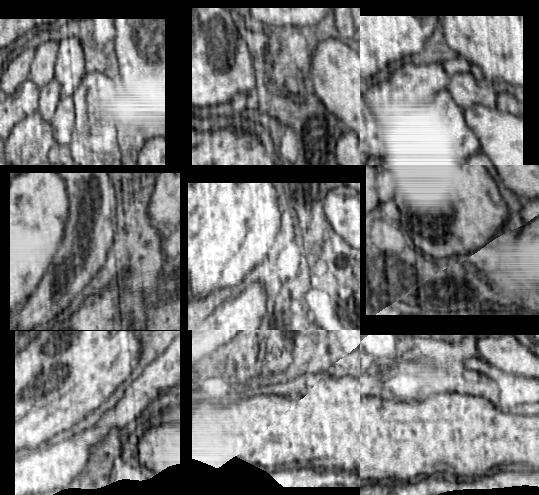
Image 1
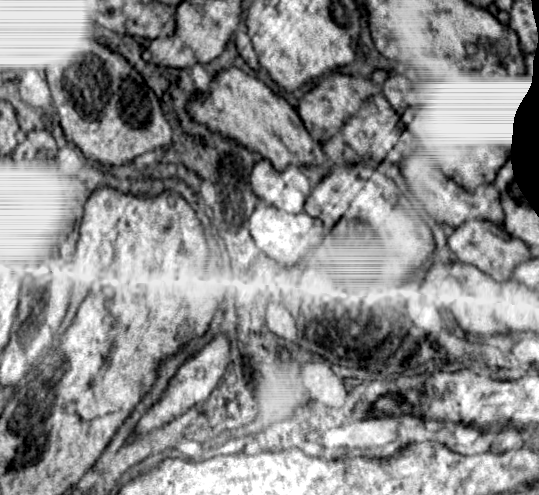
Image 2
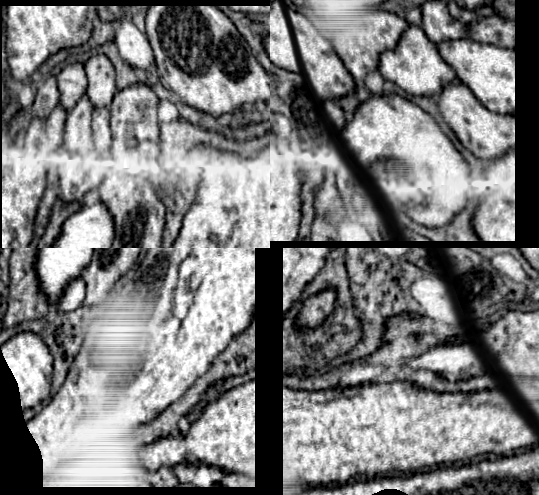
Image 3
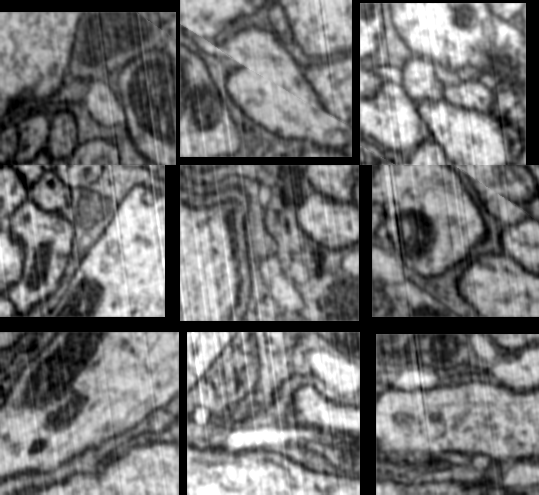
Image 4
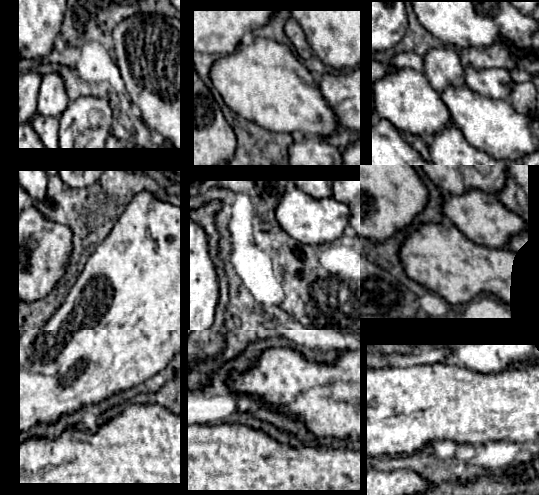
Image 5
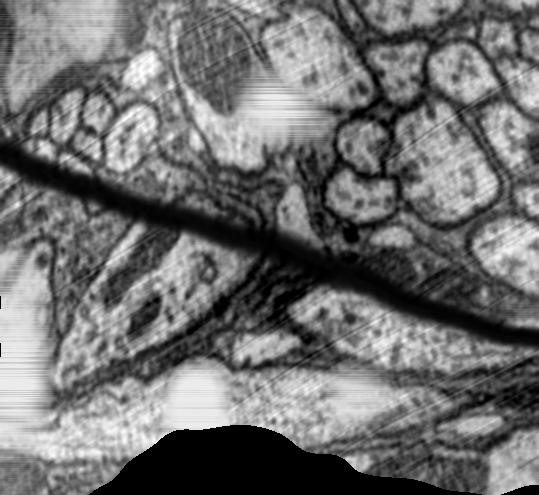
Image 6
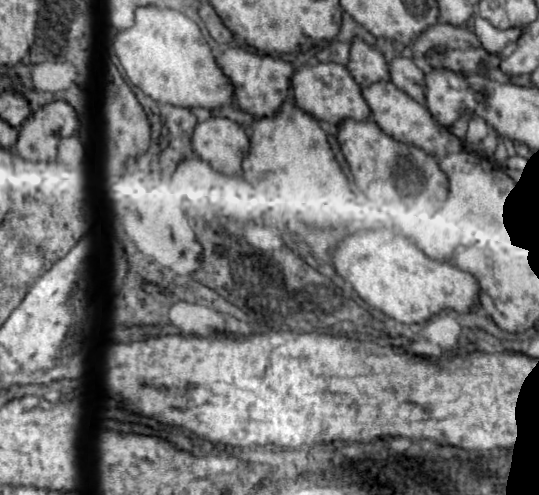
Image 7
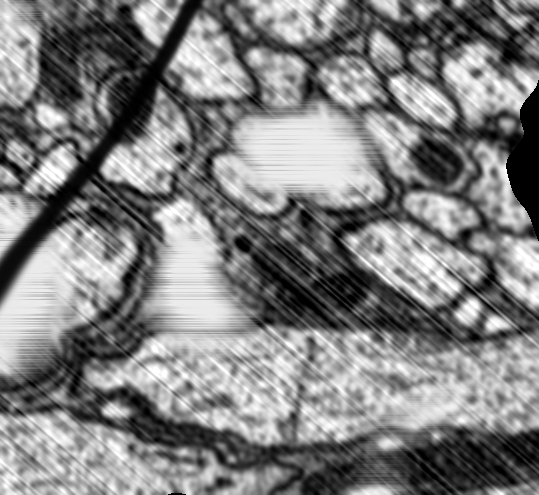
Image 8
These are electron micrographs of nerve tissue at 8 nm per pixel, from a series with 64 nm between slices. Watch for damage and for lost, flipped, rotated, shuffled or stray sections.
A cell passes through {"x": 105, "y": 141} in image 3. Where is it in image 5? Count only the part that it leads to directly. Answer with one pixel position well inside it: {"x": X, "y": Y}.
{"x": 47, "y": 129}

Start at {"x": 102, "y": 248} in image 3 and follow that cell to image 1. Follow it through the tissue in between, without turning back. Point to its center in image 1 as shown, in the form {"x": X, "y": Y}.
{"x": 90, "y": 233}

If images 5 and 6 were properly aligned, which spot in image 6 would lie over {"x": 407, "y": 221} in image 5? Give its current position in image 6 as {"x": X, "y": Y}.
{"x": 489, "y": 216}

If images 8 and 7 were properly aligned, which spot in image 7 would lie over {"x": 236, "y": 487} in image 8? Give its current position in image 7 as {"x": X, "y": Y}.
{"x": 185, "y": 484}

